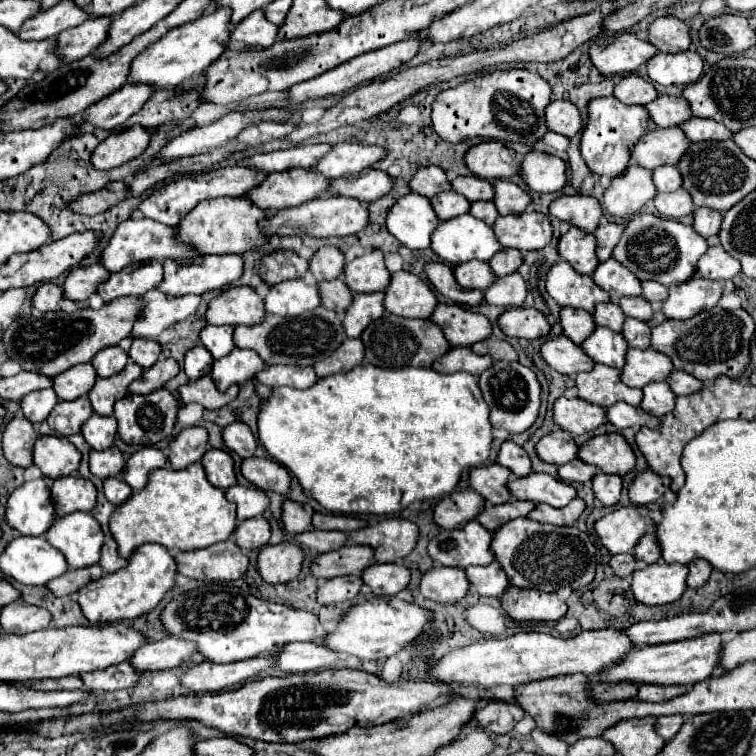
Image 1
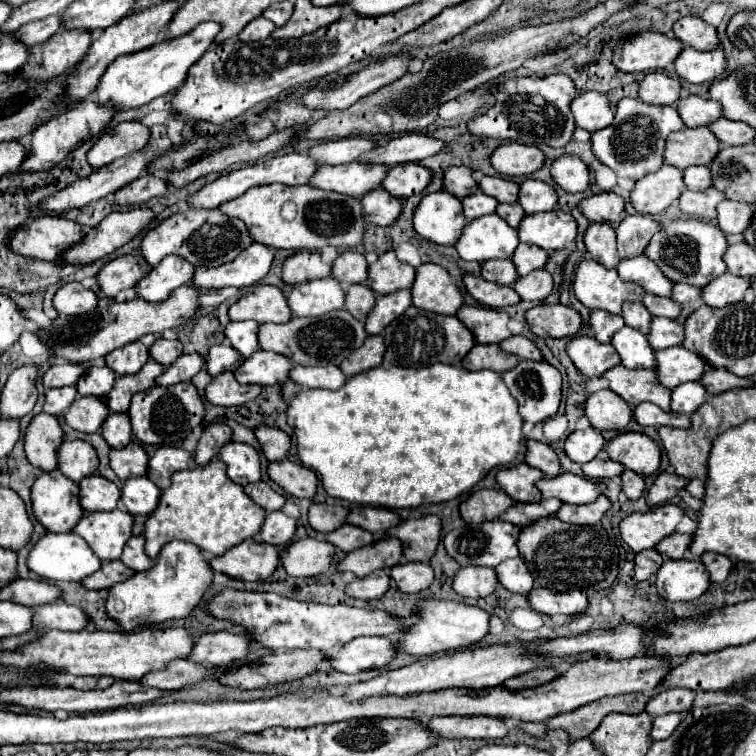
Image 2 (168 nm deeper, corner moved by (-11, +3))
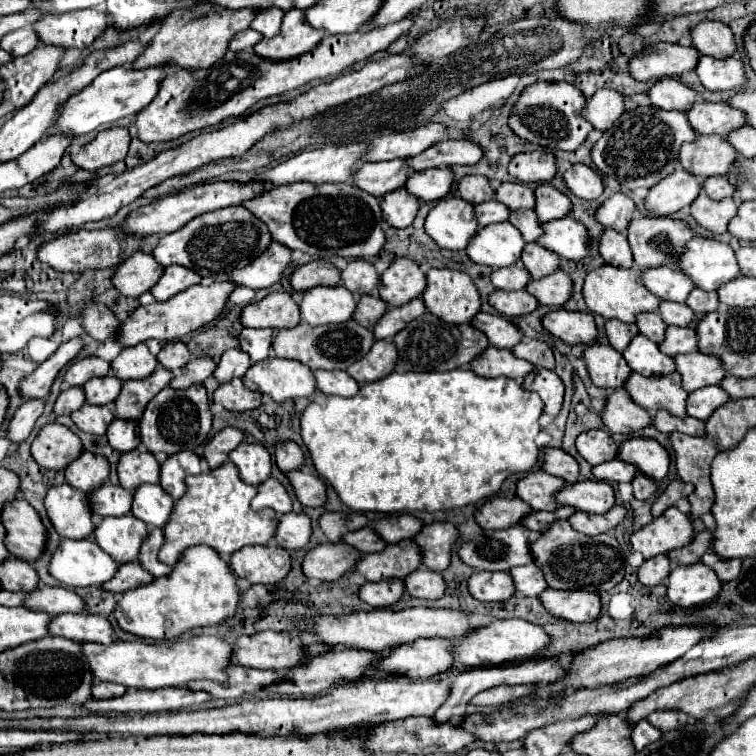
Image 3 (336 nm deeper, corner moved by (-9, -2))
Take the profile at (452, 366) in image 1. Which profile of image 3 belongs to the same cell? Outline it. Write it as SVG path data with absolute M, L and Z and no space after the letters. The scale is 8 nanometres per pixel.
M489 347L471 363L471 369L481 377L499 377L499 375L503 375L503 377L523 381L525 375L535 369L535 365L525 361L525 359L513 357L511 349Z

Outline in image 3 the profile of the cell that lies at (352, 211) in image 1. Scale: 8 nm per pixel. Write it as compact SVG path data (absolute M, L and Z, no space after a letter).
M397 189L383 197L381 209L383 209L383 219L391 227L409 227L419 211L419 199L409 195L409 191L405 189Z

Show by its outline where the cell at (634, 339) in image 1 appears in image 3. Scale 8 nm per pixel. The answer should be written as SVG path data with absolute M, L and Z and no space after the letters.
M669 327L659 349L671 357L679 353L693 353L697 351L697 331L693 327Z

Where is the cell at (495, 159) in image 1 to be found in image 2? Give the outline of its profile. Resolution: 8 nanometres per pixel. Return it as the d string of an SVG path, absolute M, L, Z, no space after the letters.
M519 142L501 144L491 154L493 168L507 178L525 178L531 176L535 170L539 170L545 162L545 156L535 146L525 146Z

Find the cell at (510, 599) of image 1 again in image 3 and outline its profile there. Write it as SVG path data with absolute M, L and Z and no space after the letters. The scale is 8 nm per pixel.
M545 589L539 599L543 601L543 607L561 619L585 623L593 621L601 613L601 599L599 593L589 591L557 591L557 589Z

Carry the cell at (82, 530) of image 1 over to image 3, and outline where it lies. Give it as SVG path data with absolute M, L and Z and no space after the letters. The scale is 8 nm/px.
M129 515L121 517L105 517L97 527L95 527L95 541L99 547L109 553L117 563L131 563L137 561L141 543L149 535L149 527Z

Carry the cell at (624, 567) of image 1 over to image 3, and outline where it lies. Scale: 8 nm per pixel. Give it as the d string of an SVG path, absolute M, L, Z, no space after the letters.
M657 555L653 559L647 559L639 571L637 571L637 577L643 585L647 587L655 587L659 583L663 583L671 573L671 563L669 563L669 557L667 555Z

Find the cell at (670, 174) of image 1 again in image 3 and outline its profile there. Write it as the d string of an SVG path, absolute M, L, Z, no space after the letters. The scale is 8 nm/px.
M709 177L703 183L703 191L711 197L711 199L725 199L725 197L733 197L737 193L737 185L729 183L729 179L723 177Z

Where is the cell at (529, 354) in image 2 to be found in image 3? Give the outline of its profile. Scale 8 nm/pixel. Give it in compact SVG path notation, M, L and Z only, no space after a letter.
M529 339L529 341L521 341L519 345L513 347L513 353L529 363L533 363L535 367L545 367L545 369L555 369L555 357L553 351L547 343L537 341L537 339Z

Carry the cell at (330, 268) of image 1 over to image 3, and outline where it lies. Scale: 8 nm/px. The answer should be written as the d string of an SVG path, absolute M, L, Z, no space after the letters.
M353 259L353 261L349 261L347 269L343 269L341 281L349 291L369 295L379 285L379 273L375 271L375 267L369 261Z

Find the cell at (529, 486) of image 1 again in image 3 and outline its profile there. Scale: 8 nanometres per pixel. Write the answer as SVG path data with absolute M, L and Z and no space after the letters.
M579 481L557 493L559 505L573 505L587 513L607 513L615 505L615 491L605 481Z

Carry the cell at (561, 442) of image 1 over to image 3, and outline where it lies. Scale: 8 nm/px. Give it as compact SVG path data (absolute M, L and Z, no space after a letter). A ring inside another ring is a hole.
M591 429L585 431L577 437L577 451L591 463L591 465L599 465L605 463L609 459L617 457L617 443L613 441L613 437L601 429ZM611 445L611 451L609 451Z

